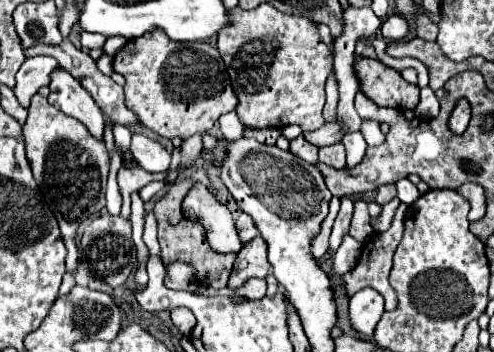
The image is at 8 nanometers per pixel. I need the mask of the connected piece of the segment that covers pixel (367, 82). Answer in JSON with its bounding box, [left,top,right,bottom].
[355,60,419,110]

